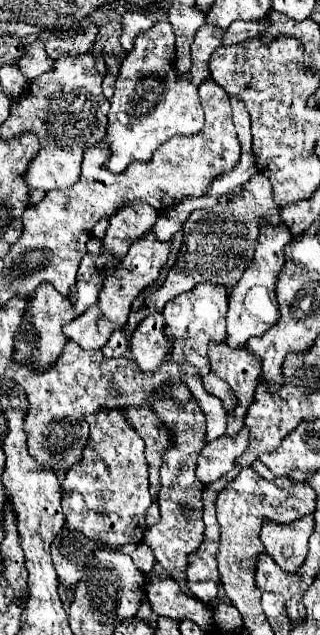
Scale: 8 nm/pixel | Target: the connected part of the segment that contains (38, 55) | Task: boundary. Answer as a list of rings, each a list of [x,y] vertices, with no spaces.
[[[37,39],[37,41],[29,43],[29,45],[27,45],[27,51],[25,51],[23,57],[19,59],[19,65],[17,65],[17,67],[19,67],[21,73],[29,79],[29,83],[31,83],[31,79],[37,79],[41,73],[51,71],[53,61],[47,57],[43,41]]]

